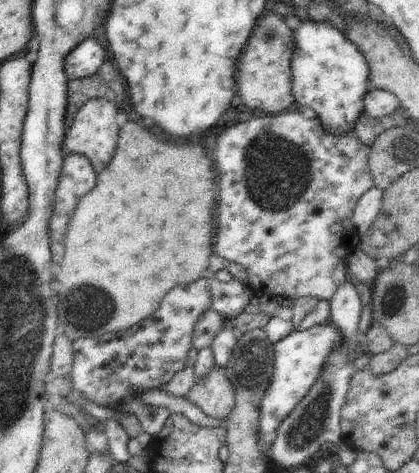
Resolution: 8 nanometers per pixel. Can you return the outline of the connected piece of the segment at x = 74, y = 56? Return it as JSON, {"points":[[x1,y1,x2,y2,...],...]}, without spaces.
{"points":[[90,36,68,54,64,70,68,80,88,78,94,76,107,59,106,50]]}

